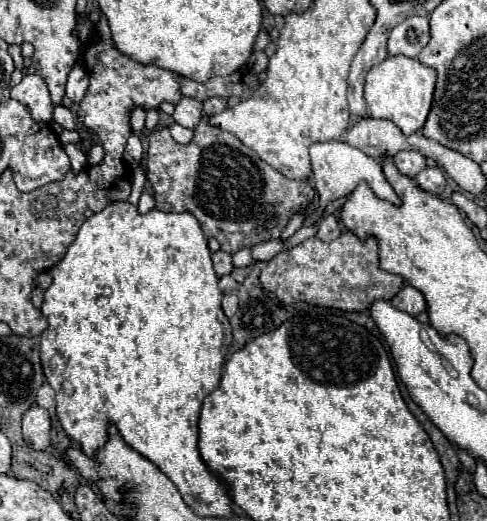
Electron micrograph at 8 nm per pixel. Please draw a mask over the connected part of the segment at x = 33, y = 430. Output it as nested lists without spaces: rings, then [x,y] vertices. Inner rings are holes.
[[[32,405],[24,417],[22,417],[22,435],[30,447],[36,451],[44,451],[50,447],[50,431],[52,431],[52,419],[48,409]]]

